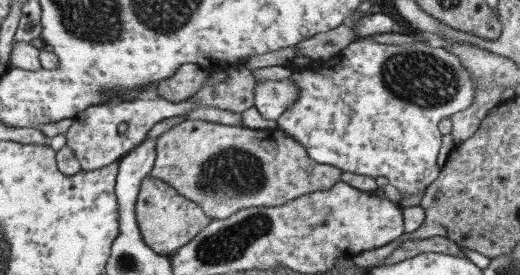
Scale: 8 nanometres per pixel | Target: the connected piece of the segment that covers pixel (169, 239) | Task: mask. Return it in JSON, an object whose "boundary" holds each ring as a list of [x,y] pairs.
{"boundary":[[[148,174],[145,175],[138,188],[134,204],[134,217],[143,244],[147,244],[155,254],[167,258],[192,240],[212,221],[205,216],[198,204],[182,197],[174,188]]]}

